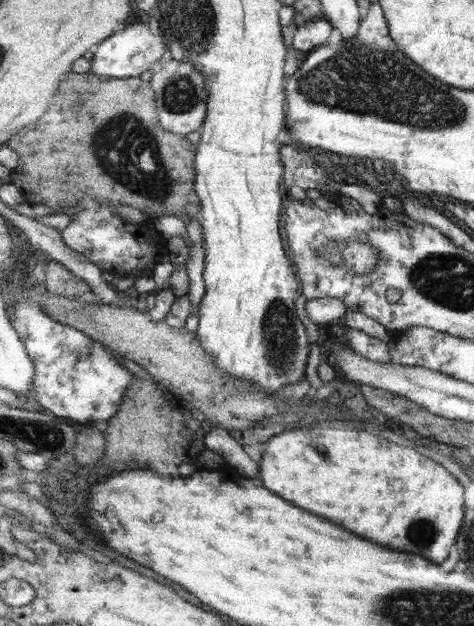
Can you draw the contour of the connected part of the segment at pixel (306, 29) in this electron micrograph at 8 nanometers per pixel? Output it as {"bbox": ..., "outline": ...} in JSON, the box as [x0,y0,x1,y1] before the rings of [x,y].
{"bbox":[292,18,333,52],"outline":[[[326,18],[298,20],[292,48],[301,52],[313,52],[326,44],[333,32],[333,25]]]}

